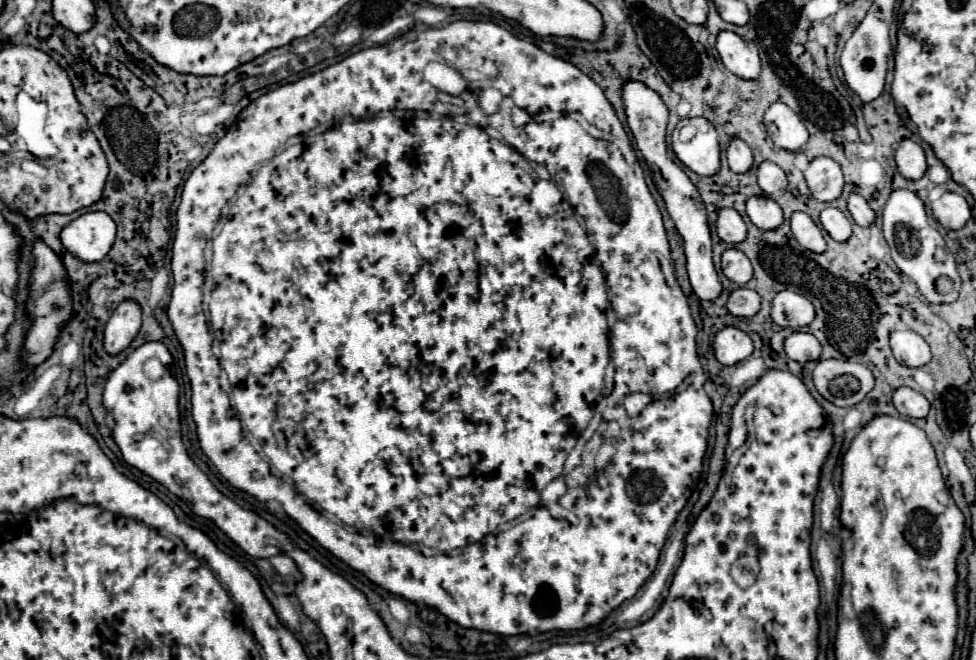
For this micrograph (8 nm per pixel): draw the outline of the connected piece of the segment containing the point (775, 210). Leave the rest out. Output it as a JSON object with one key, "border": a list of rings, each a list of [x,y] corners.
{"border":[[[752,196],[746,202],[746,214],[760,230],[776,230],[784,222],[780,206],[770,196]]]}

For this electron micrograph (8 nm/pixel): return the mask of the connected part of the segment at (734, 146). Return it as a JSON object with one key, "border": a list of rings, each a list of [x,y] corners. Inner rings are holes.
{"border":[[[734,138],[726,150],[726,156],[728,156],[728,164],[730,164],[730,170],[736,172],[736,174],[746,174],[752,164],[754,164],[754,156],[752,156],[752,150],[740,140],[740,138]]]}

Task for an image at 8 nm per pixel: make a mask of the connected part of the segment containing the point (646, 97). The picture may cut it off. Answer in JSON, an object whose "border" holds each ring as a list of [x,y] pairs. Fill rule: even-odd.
{"border":[[[626,82],[624,84],[624,108],[628,116],[628,126],[634,134],[636,146],[642,152],[650,172],[652,180],[656,184],[656,190],[660,192],[666,210],[670,218],[674,220],[680,236],[684,238],[684,250],[686,250],[686,270],[690,276],[690,284],[694,294],[700,300],[716,300],[722,292],[722,284],[718,280],[718,272],[712,262],[712,238],[710,238],[710,226],[708,226],[708,214],[706,206],[700,198],[698,188],[690,182],[686,172],[674,164],[674,160],[668,158],[668,148],[666,148],[666,122],[668,122],[668,108],[660,100],[660,96],[644,86],[642,82]]]}

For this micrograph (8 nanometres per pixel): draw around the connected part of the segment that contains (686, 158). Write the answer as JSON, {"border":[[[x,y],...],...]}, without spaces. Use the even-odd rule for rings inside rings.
{"border":[[[684,118],[678,122],[676,132],[672,134],[672,150],[678,160],[696,172],[698,176],[712,176],[720,170],[720,144],[714,126],[706,118]],[[682,126],[696,126],[696,136],[690,142],[678,140],[678,130]]]}

